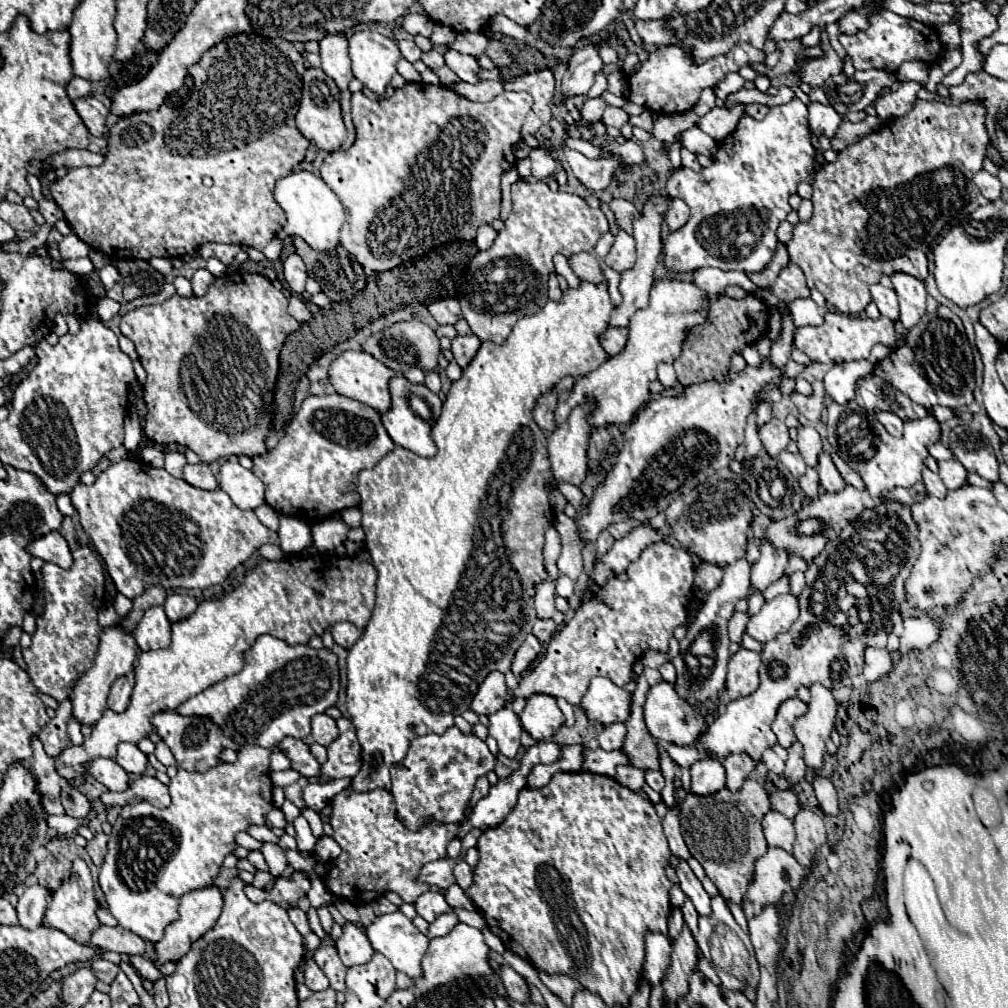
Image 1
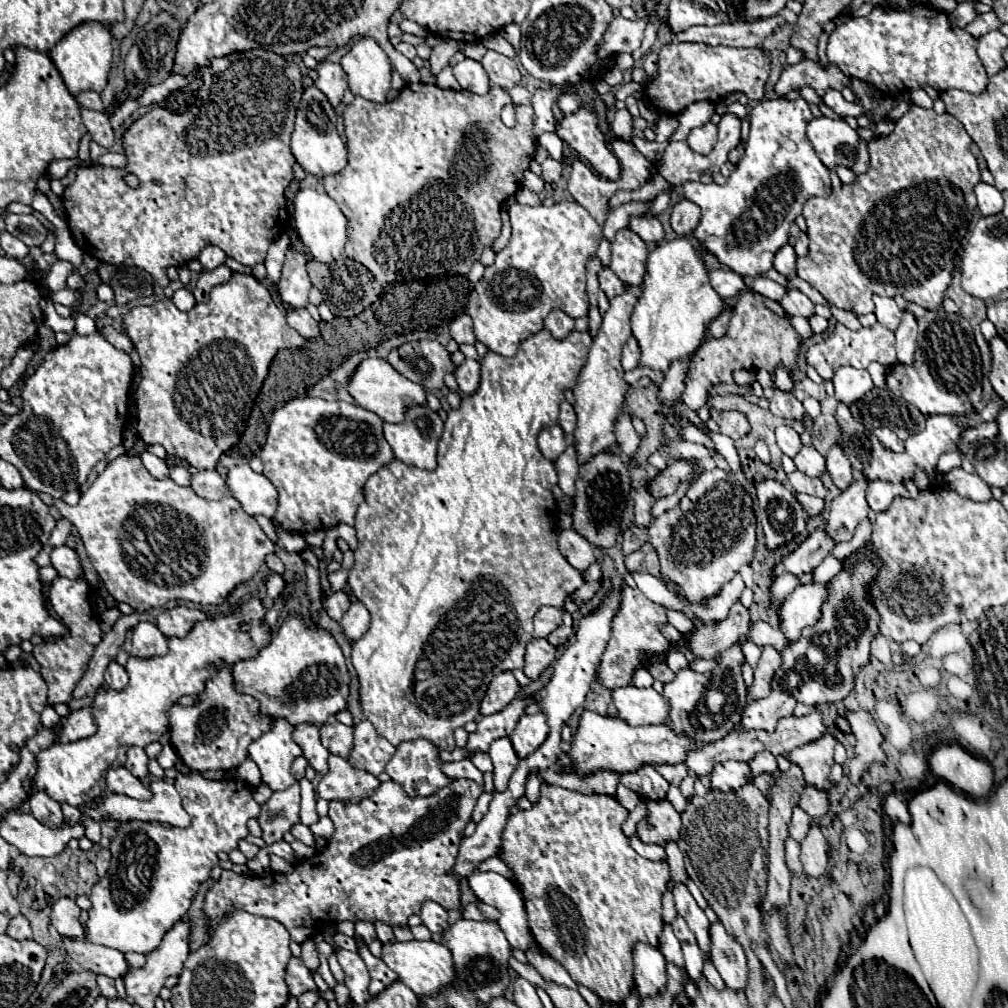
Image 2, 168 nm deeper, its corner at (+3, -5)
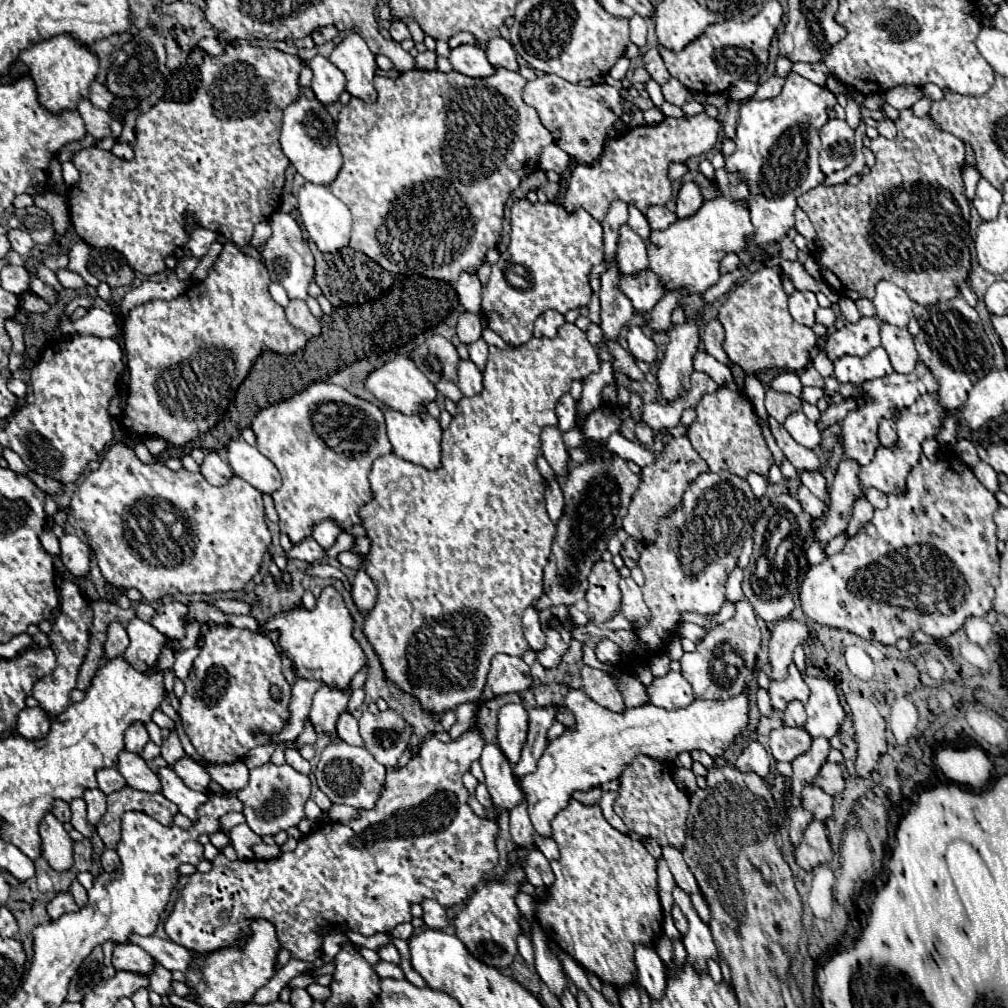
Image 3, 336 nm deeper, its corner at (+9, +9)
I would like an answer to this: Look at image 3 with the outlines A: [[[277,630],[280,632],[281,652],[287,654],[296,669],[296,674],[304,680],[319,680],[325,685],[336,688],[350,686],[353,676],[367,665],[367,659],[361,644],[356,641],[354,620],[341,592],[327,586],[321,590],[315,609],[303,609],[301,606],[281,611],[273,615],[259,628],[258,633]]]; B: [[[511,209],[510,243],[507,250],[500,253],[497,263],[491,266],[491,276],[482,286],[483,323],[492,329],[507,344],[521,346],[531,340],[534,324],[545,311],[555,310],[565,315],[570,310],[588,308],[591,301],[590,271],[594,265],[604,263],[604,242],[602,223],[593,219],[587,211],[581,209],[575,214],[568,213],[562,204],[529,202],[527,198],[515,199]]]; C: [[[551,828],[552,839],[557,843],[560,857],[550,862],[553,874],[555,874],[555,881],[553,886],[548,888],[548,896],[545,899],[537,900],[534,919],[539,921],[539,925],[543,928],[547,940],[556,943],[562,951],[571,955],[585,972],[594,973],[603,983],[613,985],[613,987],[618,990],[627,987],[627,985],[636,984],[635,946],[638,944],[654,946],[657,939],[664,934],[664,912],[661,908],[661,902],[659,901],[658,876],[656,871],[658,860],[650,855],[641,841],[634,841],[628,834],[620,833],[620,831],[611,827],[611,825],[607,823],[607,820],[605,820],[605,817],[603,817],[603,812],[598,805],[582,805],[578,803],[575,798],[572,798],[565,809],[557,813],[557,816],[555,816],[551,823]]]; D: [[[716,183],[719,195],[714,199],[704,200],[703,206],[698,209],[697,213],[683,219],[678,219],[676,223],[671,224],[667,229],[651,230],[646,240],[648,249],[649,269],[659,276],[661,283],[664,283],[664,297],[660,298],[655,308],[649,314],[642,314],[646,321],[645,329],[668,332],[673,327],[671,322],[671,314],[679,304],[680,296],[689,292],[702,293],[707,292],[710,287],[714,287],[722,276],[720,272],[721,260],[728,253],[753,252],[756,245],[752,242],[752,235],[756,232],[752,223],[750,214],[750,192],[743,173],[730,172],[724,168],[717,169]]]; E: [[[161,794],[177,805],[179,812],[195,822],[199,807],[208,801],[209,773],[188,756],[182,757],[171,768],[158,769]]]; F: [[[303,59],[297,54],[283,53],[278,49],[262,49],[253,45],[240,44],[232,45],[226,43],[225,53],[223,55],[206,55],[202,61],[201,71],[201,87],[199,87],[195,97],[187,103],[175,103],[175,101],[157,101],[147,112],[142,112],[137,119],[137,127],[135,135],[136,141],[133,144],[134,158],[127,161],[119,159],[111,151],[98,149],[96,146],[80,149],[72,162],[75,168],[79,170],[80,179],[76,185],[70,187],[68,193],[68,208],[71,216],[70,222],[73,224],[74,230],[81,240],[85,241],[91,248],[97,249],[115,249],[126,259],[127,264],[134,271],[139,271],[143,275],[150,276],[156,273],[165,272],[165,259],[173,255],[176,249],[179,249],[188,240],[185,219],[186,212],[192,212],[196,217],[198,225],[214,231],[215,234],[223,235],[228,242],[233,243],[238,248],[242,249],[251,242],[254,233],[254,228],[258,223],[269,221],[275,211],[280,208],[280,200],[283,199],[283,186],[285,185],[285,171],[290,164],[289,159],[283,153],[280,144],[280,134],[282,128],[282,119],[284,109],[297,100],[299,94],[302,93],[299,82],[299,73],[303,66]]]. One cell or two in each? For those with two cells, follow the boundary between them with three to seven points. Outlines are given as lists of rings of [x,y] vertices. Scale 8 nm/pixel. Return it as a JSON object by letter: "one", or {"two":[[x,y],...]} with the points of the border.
{"A":"one","B":"one","C":"one","D":"one","E":{"two":[[172,768],[190,788],[206,792]]},"F":"one"}

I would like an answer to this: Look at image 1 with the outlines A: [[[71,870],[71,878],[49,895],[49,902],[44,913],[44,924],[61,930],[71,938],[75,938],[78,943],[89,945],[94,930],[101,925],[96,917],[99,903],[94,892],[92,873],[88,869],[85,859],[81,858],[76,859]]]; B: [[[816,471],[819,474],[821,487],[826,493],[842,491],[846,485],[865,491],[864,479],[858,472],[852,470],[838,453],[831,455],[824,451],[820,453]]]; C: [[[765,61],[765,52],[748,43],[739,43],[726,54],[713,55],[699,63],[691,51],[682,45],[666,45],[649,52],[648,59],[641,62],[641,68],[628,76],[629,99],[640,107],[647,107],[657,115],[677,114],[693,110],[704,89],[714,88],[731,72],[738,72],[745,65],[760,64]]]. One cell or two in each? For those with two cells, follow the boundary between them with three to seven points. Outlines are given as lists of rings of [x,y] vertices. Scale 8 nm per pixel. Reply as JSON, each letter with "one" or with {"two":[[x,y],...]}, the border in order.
{"A":"one","B":{"two":[[831,455],[830,457],[835,468],[846,484]]},"C":"one"}

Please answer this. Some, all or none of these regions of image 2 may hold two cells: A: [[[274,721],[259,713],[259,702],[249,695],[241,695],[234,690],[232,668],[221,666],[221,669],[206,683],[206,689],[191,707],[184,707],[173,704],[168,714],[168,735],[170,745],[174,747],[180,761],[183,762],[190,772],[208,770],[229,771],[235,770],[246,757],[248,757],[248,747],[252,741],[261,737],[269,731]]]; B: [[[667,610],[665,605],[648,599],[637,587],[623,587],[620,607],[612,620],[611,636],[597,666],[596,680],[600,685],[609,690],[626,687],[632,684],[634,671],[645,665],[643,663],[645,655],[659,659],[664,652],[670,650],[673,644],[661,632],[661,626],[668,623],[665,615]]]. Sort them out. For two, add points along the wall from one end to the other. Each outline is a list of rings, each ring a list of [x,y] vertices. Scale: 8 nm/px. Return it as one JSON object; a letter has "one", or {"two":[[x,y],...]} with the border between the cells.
{"A":"one","B":"one"}

